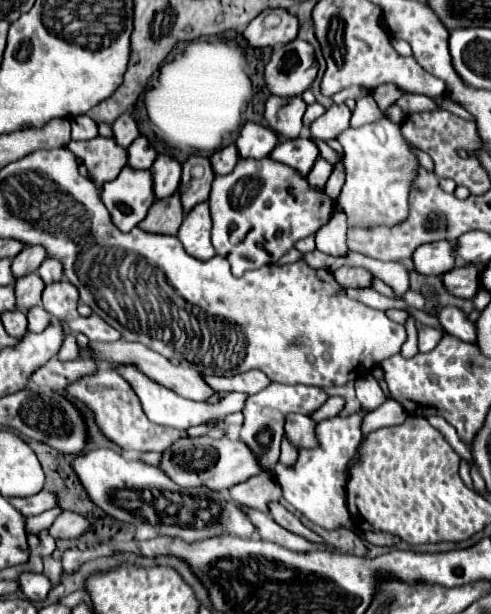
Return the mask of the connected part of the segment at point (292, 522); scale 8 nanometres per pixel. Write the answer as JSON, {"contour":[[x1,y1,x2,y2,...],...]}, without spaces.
{"contour":[[271,501,269,503,269,515,281,525,281,527,285,527,285,529,289,529,289,531,293,531,293,533,297,533,297,535,301,535,301,537,305,537,305,539,309,539,309,541,315,541,315,543,323,543,323,539,317,535,317,533,313,533,311,529,307,529,291,511,287,511,279,501]]}

